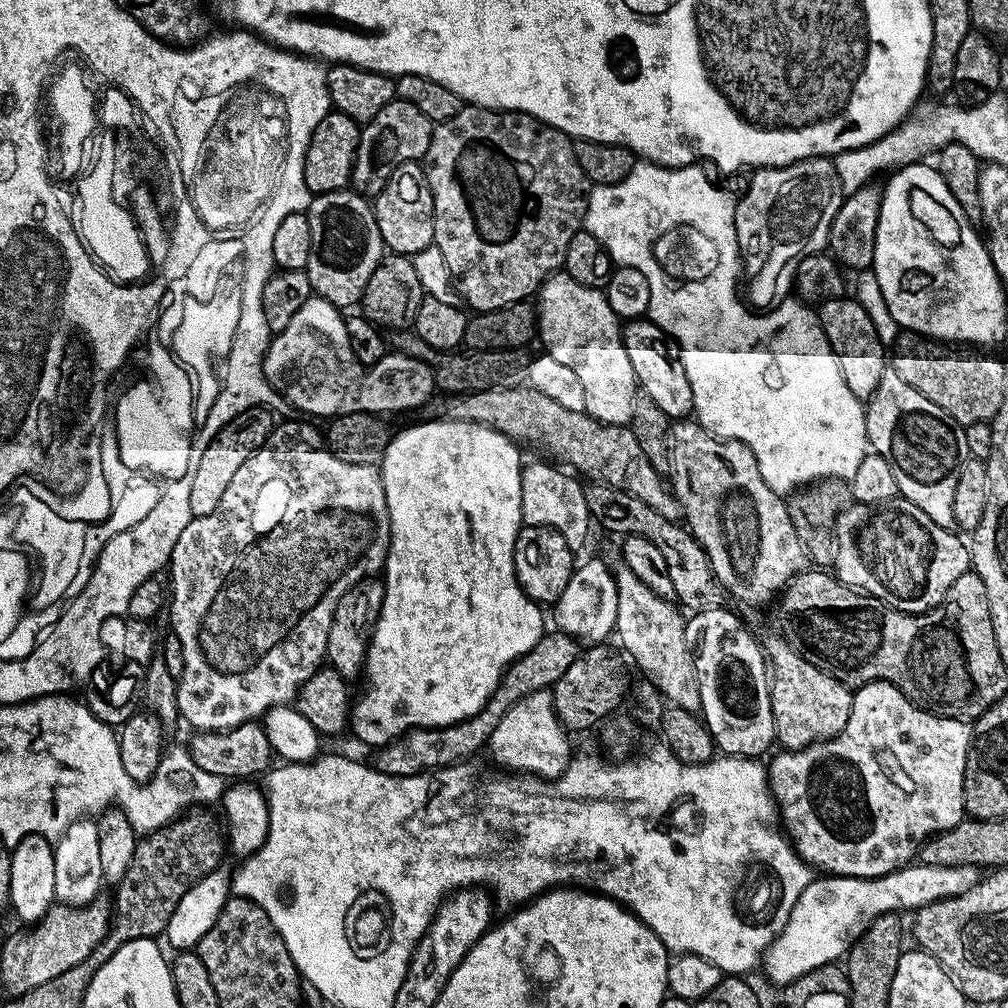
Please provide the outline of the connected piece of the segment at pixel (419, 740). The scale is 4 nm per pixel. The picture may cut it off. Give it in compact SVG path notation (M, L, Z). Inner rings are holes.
M559 630L549 631L528 653L521 656L515 664L509 667L508 671L504 673L504 679L496 688L496 692L488 699L486 706L482 706L482 710L478 710L478 714L474 714L469 720L464 720L460 724L451 724L442 729L414 728L411 732L405 732L400 739L383 745L377 751L380 753L377 754L376 761L374 761L376 771L387 776L413 776L414 774L431 772L434 768L449 768L451 764L471 761L473 759L471 756L479 748L483 749L487 745L488 739L494 734L494 730L498 730L498 722L510 710L510 706L514 706L516 702L522 702L522 698L526 698L538 690L551 689L558 682L558 678L562 678L562 674L566 674L566 670L570 670L570 662L574 662L581 651L581 645L575 639L564 635Z

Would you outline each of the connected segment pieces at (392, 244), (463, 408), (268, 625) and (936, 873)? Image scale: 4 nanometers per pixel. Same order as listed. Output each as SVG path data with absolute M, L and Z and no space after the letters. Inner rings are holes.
M405 162L397 164L391 169L388 181L380 192L380 197L374 200L374 211L378 230L384 239L385 249L389 253L407 256L409 258L421 252L424 248L433 247L434 244L434 198L430 194L428 180L424 176L424 169L419 163Z
M531 386L491 388L481 392L445 396L436 394L428 401L426 411L432 418L458 422L473 420L475 424L485 424L520 446L541 444L553 456L549 456L553 461L575 470L581 477L596 475L592 477L599 483L626 490L642 498L642 502L646 502L646 506L654 506L654 510L658 510L662 518L675 521L681 519L680 501L676 499L671 487L665 481L664 484L660 481L663 480L661 472L650 464L645 451L638 446L631 427L604 424L585 411L566 410L566 406L558 406L554 398L546 398L546 394Z
M307 419L304 420L288 420L285 424L277 423L273 427L272 432L268 436L268 441L263 444L254 454L250 454L250 458L246 458L246 462L242 462L242 466L238 466L234 478L230 481L230 487L226 489L226 494L222 494L222 502L218 502L218 506L210 514L205 516L193 516L192 521L186 526L186 530L182 530L182 534L178 534L178 542L174 542L172 547L172 558L170 561L170 569L172 568L172 588L170 584L170 603L167 605L166 612L172 615L171 631L176 633L180 642L182 642L182 652L185 655L185 670L177 683L177 710L179 719L185 724L188 723L192 730L196 732L221 732L222 730L230 730L239 724L250 724L259 721L265 716L270 709L277 708L283 704L291 705L295 701L300 687L309 680L316 672L316 669L325 663L328 654L328 635L330 634L330 622L334 622L334 610L338 606L338 602L342 598L342 594L346 594L346 590L350 590L358 582L362 582L365 578L372 578L383 569L384 563L388 560L388 549L392 547L392 531L390 530L390 510L386 506L386 490L382 486L382 478L380 477L380 469L377 465L367 464L366 466L354 466L354 462L342 462L342 458L338 458L332 453L323 431L320 432Z
M919 862L909 863L885 876L876 876L873 880L831 874L813 878L806 886L806 890L802 890L798 902L794 902L794 906L787 909L786 919L783 921L784 929L781 932L777 931L771 944L768 945L762 957L762 969L764 968L767 978L772 983L778 988L783 987L802 978L802 974L810 974L810 970L818 970L818 966L837 963L873 920L888 914L884 912L896 912L899 908L912 908L911 910L925 908L928 904L970 890L980 879L982 879L981 869L974 866L930 866Z

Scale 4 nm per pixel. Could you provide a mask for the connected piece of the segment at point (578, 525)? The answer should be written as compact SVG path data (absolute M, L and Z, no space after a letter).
M525 463L521 467L521 521L527 526L552 528L558 534L562 534L562 538L566 538L566 542L573 550L580 550L580 547L588 540L588 524L590 525L588 507L586 506L586 494L584 493L585 485L571 471L565 470L555 463L547 463Z

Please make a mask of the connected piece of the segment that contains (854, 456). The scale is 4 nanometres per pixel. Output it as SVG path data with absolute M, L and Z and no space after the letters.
M637 162L634 170L626 174L626 178L617 184L598 184L589 191L588 209L584 215L584 228L598 242L602 242L604 249L612 255L613 261L621 268L633 268L642 270L646 274L646 282L650 286L650 306L646 313L647 319L658 325L664 331L665 337L674 341L678 349L678 355L682 366L686 370L686 378L690 378L690 390L694 394L694 406L692 407L694 419L712 436L718 436L721 440L737 440L746 446L754 454L758 462L758 470L762 470L762 478L766 478L766 486L770 490L781 494L791 494L801 486L819 482L825 477L839 477L844 481L851 478L858 471L865 455L870 452L868 435L866 434L866 408L860 399L846 386L846 378L842 378L842 366L838 366L838 358L832 353L828 345L826 334L820 325L820 317L812 312L807 303L792 298L789 304L777 303L771 310L750 310L736 293L736 279L742 276L742 261L740 247L736 237L736 200L724 188L708 181L706 173L696 164L687 164L685 168L664 168L660 164L651 162Z

